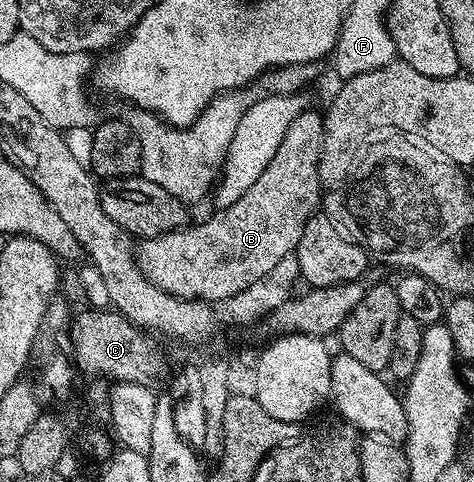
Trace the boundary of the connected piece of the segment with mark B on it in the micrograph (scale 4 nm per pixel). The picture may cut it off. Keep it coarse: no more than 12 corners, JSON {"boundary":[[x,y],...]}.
{"boundary":[[303,111],[233,205],[134,248],[157,289],[261,281],[321,207],[323,115]]}

